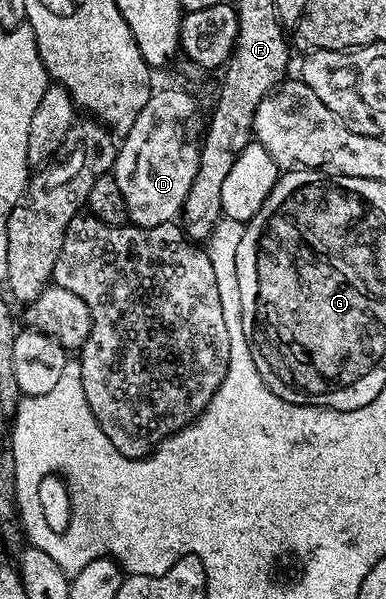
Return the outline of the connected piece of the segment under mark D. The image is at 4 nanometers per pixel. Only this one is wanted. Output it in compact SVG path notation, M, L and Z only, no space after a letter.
M176 88L153 91L119 143L111 169L126 202L129 223L156 227L173 221L182 211L200 163L199 138L204 116L195 98Z

